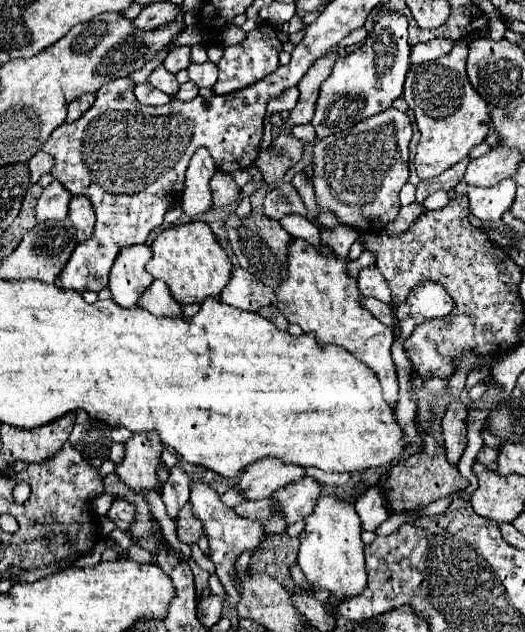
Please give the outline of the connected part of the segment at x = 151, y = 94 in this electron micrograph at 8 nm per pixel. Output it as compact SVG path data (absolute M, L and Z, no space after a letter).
M148 83L136 85L136 87L134 87L134 95L136 95L136 99L138 99L142 105L154 105L154 107L156 107L156 105L164 105L164 103L170 101L170 95L158 91L156 87L152 87L152 85L148 85Z

